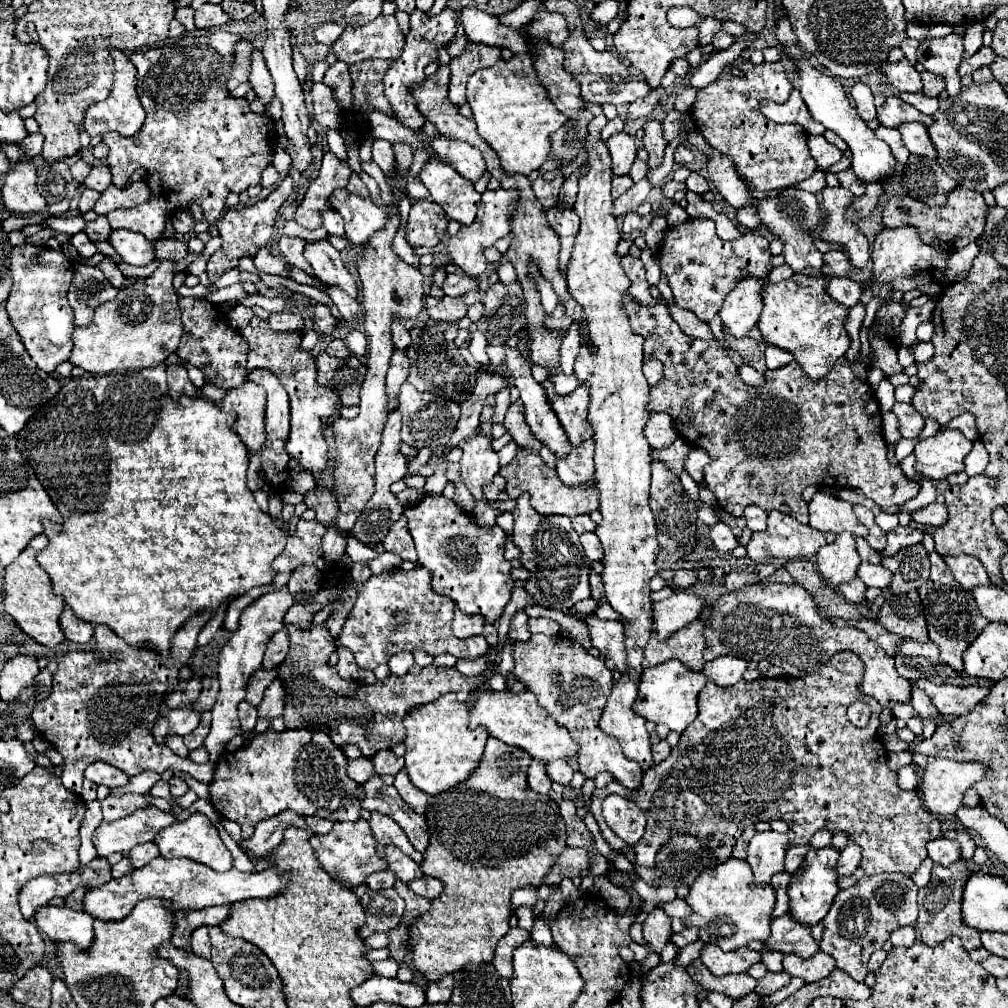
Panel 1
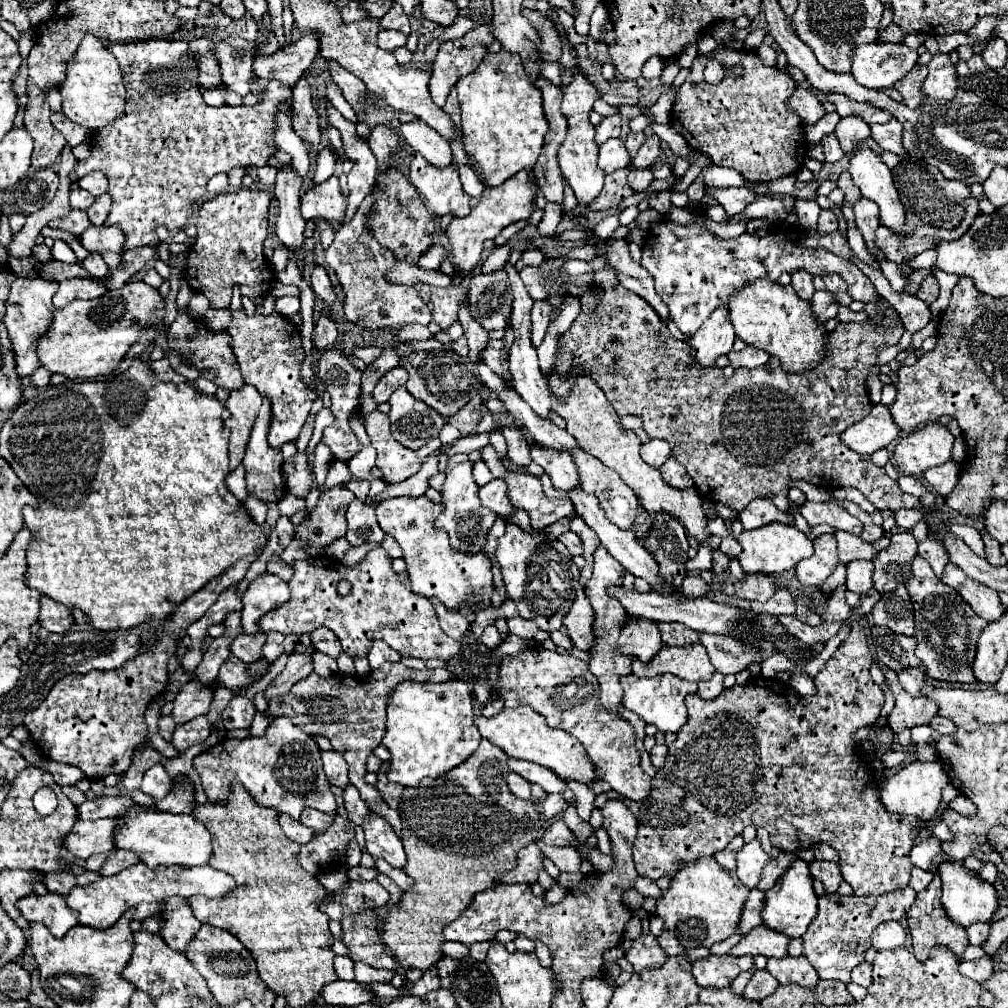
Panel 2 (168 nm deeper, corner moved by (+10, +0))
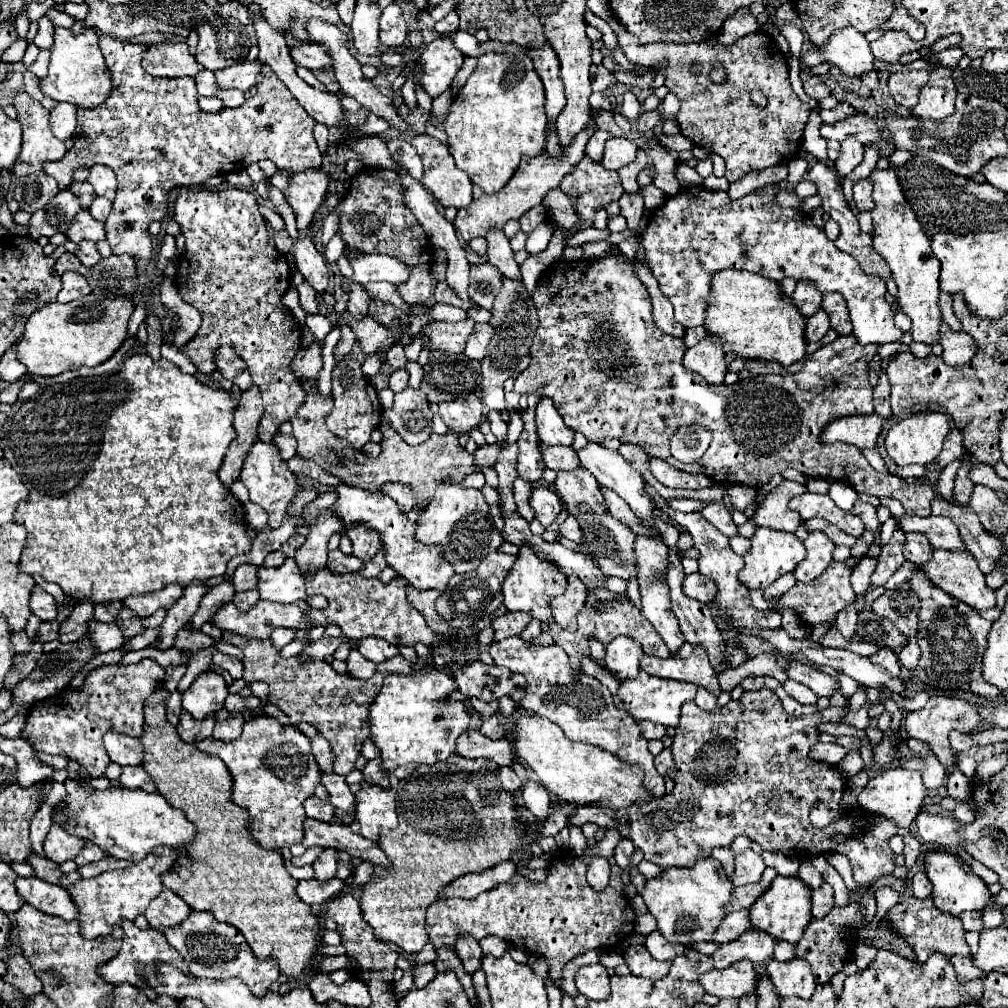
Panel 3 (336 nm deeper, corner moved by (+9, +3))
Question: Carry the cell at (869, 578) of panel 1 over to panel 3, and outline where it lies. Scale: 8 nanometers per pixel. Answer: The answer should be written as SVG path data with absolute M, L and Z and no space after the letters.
M863 558L855 566L855 570L851 574L851 582L853 582L853 590L857 594L865 594L871 588L871 574L873 574L875 566L877 566L877 560L875 558Z

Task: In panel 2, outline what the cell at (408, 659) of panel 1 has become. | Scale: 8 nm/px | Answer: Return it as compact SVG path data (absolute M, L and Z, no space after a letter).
M374 641L370 651L368 651L368 661L370 661L372 669L378 669L386 661L400 661L400 655L398 655L398 651L390 649L386 643Z

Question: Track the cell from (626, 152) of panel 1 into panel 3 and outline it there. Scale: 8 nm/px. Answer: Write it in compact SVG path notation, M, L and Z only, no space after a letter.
M609 138L605 142L605 154L601 164L607 170L617 170L619 166L625 166L635 160L637 154L637 144L629 138Z

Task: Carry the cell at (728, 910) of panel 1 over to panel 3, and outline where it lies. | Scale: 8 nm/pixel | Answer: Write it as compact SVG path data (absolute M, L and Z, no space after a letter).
M703 858L693 868L665 868L657 878L647 878L641 892L649 912L657 918L659 932L677 944L711 940L719 920L725 916L725 904L731 900L731 880L715 858Z

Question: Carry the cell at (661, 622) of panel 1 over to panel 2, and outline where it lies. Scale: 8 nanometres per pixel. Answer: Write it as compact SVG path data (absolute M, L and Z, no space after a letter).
M644 617L630 619L622 629L618 647L624 651L624 655L632 655L642 661L652 659L662 649L662 633L658 629L658 621Z

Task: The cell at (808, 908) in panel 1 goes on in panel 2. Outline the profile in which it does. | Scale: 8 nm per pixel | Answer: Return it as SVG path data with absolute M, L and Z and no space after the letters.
M796 859L786 873L778 879L778 883L766 893L766 905L762 909L762 919L764 925L780 931L788 937L802 937L808 929L808 925L812 923L814 915L818 913L818 895L814 893L812 887L812 873L810 873L810 865L802 859Z

